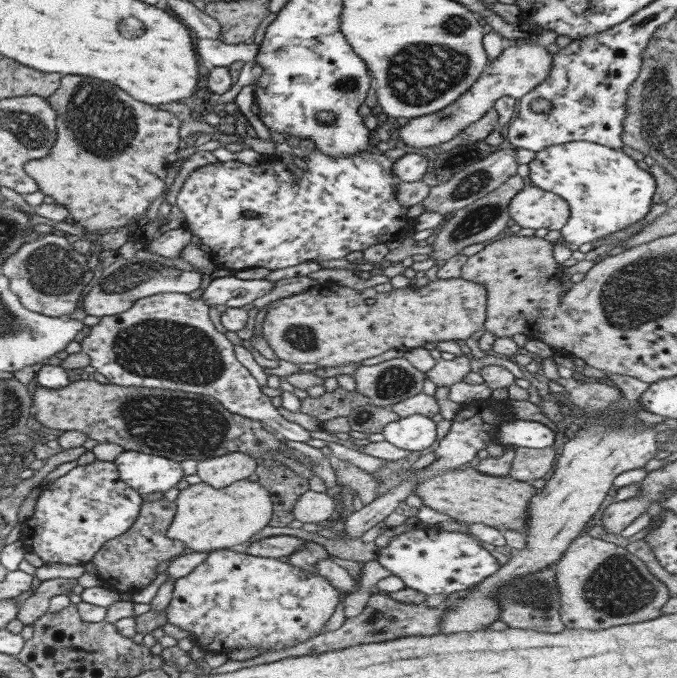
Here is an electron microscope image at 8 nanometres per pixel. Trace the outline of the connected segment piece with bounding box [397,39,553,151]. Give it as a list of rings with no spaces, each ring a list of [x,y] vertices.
[[[533,39],[516,46],[510,46],[510,48],[504,49],[495,62],[489,62],[484,73],[472,84],[472,89],[468,90],[463,96],[460,96],[459,100],[456,100],[452,105],[446,106],[446,109],[428,114],[427,116],[410,119],[404,126],[400,126],[397,142],[409,151],[415,148],[438,146],[444,142],[448,142],[448,140],[456,137],[460,131],[464,131],[466,126],[471,125],[476,122],[476,119],[480,119],[480,117],[484,116],[488,110],[493,108],[494,102],[497,102],[500,98],[522,99],[528,92],[536,89],[536,86],[542,84],[550,75],[552,66],[553,55],[548,52],[546,46],[534,44]]]

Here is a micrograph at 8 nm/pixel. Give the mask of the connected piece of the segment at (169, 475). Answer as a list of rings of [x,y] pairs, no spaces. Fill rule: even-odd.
[[[124,450],[114,464],[122,481],[144,497],[151,492],[163,494],[176,487],[184,478],[181,463],[162,455],[144,454],[135,450]]]

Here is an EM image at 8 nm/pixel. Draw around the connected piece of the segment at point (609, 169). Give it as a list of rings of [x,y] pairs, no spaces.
[[[586,141],[567,142],[538,151],[528,164],[530,184],[564,198],[569,204],[570,218],[560,229],[561,236],[576,251],[582,244],[608,236],[636,222],[642,222],[652,206],[656,192],[654,176],[638,167],[622,149]]]

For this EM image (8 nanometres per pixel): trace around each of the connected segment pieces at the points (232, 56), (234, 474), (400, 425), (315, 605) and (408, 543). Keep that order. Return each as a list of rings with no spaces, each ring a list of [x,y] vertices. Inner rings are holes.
[[[198,39],[196,40],[195,48],[197,49],[197,54],[200,54],[199,59],[204,68],[210,70],[217,67],[229,69],[232,63],[238,61],[249,62],[258,55],[260,46],[251,41],[248,43],[226,44],[220,40]]]
[[[235,452],[197,461],[197,474],[217,489],[247,479],[255,473],[258,459],[246,453]]]
[[[411,414],[384,426],[382,434],[394,446],[418,452],[436,442],[436,421],[423,414]]]
[[[228,549],[216,550],[216,551],[211,551],[209,553],[208,558],[206,558],[206,560],[202,562],[202,564],[199,564],[197,568],[191,574],[184,576],[184,578],[176,579],[176,583],[174,584],[174,594],[172,596],[172,599],[169,605],[166,608],[166,616],[167,616],[168,623],[175,624],[176,626],[179,626],[180,628],[184,630],[190,631],[190,637],[192,641],[194,642],[194,644],[201,645],[205,649],[206,653],[208,651],[211,651],[214,653],[224,653],[227,655],[230,651],[236,651],[236,649],[245,649],[245,648],[250,648],[250,647],[264,647],[266,649],[268,648],[269,650],[265,651],[265,652],[268,652],[271,650],[274,651],[274,650],[283,650],[284,648],[291,648],[292,646],[295,646],[296,644],[301,644],[302,642],[309,640],[309,638],[316,637],[316,635],[324,632],[326,621],[330,618],[330,616],[332,616],[332,614],[334,614],[334,612],[336,612],[336,606],[338,606],[338,603],[341,601],[342,596],[343,596],[342,593],[338,591],[336,587],[334,587],[333,585],[330,585],[329,581],[326,581],[324,578],[322,578],[322,576],[310,575],[309,573],[304,573],[303,571],[296,569],[295,566],[292,566],[292,564],[290,563],[280,562],[280,560],[278,559],[264,558],[264,557],[259,557],[256,555],[250,555],[247,553],[240,554],[240,552],[232,552],[232,550],[228,550]]]
[[[427,524],[396,536],[388,546],[381,549],[376,560],[391,571],[392,576],[398,576],[406,588],[426,596],[442,593],[449,595],[466,590],[501,570],[500,562],[473,536],[460,532],[444,532]]]

